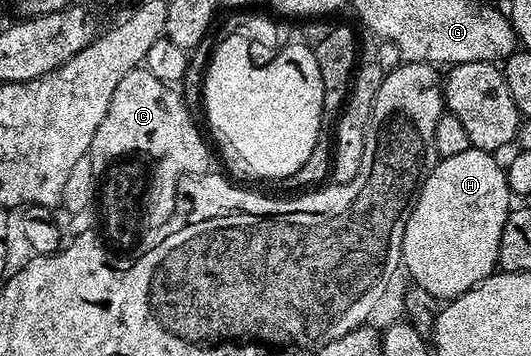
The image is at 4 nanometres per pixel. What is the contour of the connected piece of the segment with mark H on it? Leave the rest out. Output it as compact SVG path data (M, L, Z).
M470 148L458 155L440 157L409 212L402 239L402 265L415 284L437 299L451 299L470 291L491 277L500 260L502 227L510 212L508 175L503 164L495 161L486 149Z

